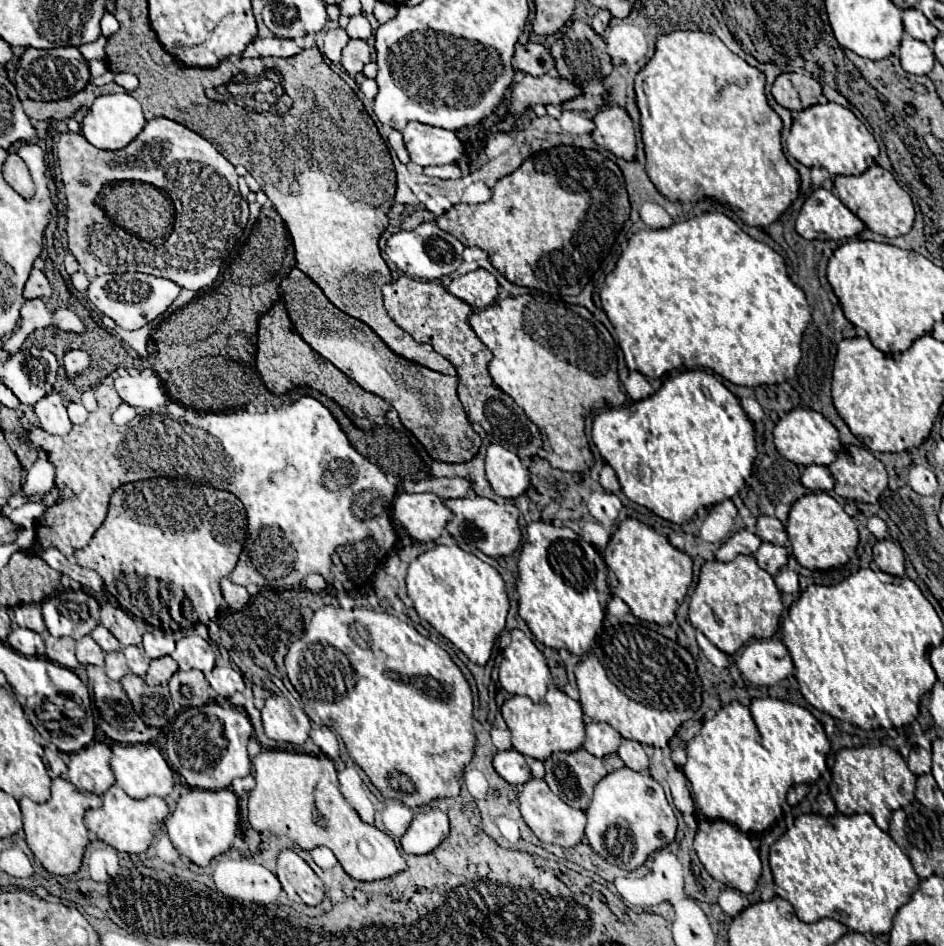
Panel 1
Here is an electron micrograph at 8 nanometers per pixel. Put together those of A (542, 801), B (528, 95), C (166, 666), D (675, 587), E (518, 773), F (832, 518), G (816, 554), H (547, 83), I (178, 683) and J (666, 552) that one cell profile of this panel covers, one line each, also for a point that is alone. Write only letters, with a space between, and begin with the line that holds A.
A
B H
C
D J
E
F G
I

